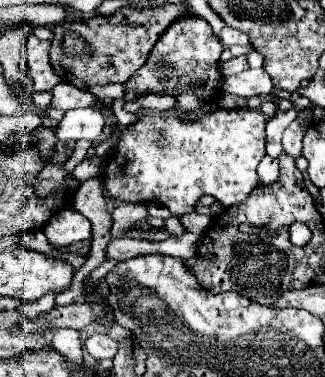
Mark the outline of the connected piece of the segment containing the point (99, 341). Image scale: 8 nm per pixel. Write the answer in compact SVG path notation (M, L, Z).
M93 334L87 338L85 342L85 350L95 358L95 360L103 360L103 358L113 358L117 352L119 344L117 340L113 340L107 334Z

